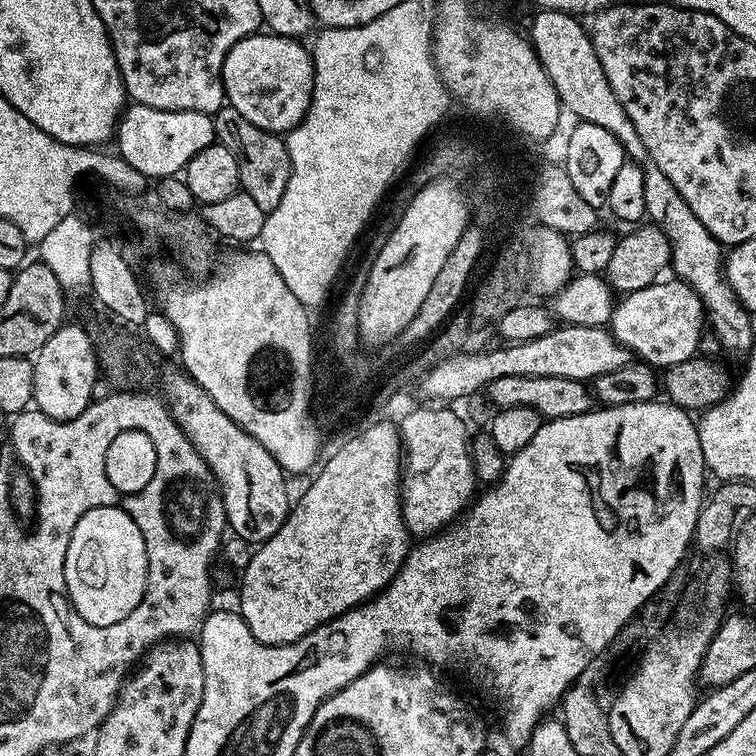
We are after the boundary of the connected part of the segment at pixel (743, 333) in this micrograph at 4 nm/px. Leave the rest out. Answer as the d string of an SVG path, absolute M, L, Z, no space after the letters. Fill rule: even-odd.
M655 166L645 167L644 181L646 182L644 215L655 227L662 230L662 234L666 234L672 255L670 268L671 271L676 271L673 272L675 279L686 281L698 294L704 307L707 327L718 336L723 351L727 355L747 357L754 348L753 317L742 306L742 302L736 297L730 282L724 276L725 249L720 241L712 237L710 230L706 230L702 222L698 222L694 210L686 206L686 198L678 194L674 182L670 182L670 178L662 174L662 170L658 170Z

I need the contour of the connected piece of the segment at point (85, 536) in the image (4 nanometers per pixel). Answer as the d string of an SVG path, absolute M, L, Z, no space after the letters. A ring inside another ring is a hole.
M121 505L94 507L79 518L66 550L63 577L66 578L68 600L75 612L90 625L112 626L128 617L145 596L148 568L145 539L138 524L126 514L124 508Z

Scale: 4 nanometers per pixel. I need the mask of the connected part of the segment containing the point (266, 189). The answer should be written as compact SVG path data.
M225 106L214 114L216 121L216 140L225 144L238 158L238 174L240 175L240 187L246 194L254 198L265 213L272 212L278 202L282 202L282 194L286 194L286 184L290 182L292 167L290 166L290 154L287 143L277 133L267 132L254 122L246 122L238 110Z

